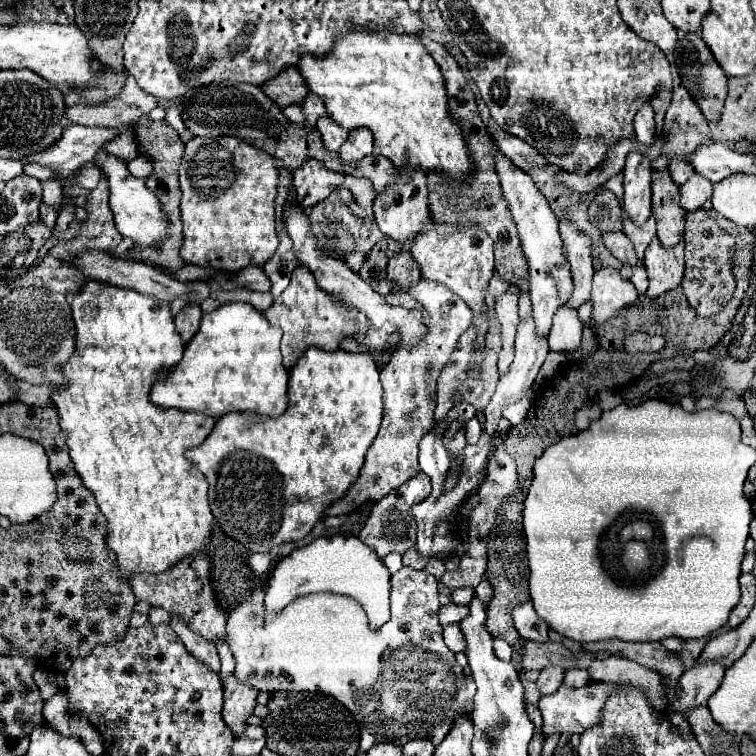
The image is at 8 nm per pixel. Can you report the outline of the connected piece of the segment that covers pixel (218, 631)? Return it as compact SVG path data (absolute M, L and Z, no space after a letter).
M206 549L198 551L198 555L190 555L190 559L182 559L182 563L176 563L170 567L170 571L158 573L158 575L130 575L128 579L136 599L142 599L154 607L164 607L168 613L182 615L182 619L190 625L192 631L200 633L208 641L224 639L224 627L226 627L226 611L218 607L218 599L214 595L214 587L210 587L210 561Z

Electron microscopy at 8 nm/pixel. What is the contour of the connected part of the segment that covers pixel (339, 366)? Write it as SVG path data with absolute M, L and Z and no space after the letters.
M308 347L308 351L290 369L288 381L290 405L280 417L262 417L258 413L226 413L214 425L214 431L202 445L190 451L192 463L208 481L210 509L234 541L252 553L268 553L272 547L304 539L324 509L340 499L358 477L364 455L378 435L382 417L382 385L378 367L368 353L324 351Z

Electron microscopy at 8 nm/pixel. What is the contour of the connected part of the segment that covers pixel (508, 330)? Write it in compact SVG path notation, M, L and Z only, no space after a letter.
M506 291L496 297L494 309L498 315L498 321L502 325L502 351L498 357L498 371L508 371L512 359L514 359L514 337L516 337L516 325L518 325L518 295L512 291Z

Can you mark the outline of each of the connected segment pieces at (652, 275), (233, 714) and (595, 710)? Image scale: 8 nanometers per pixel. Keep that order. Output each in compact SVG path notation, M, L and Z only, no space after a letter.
M654 239L646 249L644 265L650 281L646 295L650 299L678 287L684 275L684 243L664 249L662 243Z
M234 675L226 677L222 681L224 685L224 709L222 717L226 725L234 731L234 735L240 735L246 727L246 719L252 715L252 709L256 705L258 689L238 683Z
M588 683L586 687L580 687L580 689L568 689L562 685L556 693L540 697L538 709L544 719L544 733L546 735L548 733L582 733L584 729L596 725L600 721L602 705L612 689L614 689L612 683Z

